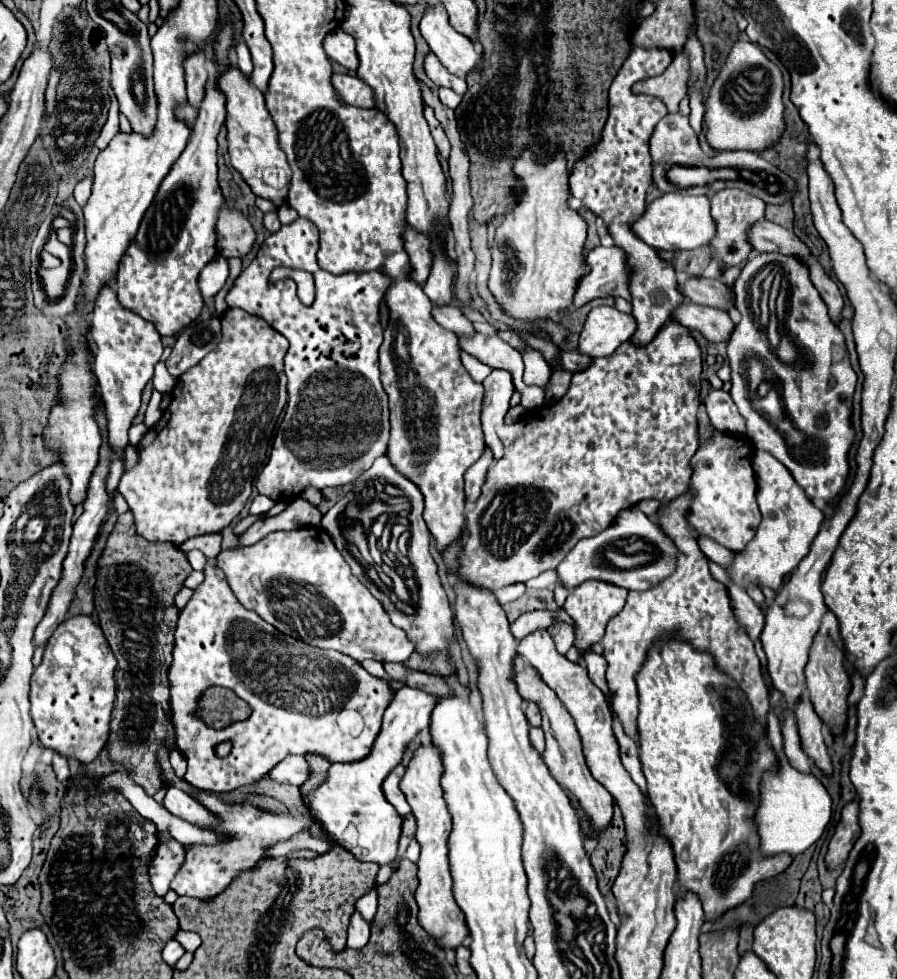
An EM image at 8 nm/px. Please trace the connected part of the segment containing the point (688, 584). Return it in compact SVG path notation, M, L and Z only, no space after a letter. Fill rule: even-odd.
M689 490L667 504L661 504L657 510L657 526L667 534L667 538L677 548L677 566L671 576L667 576L663 582L655 584L653 588L645 592L629 592L625 608L613 616L607 624L607 632L601 640L605 652L605 660L609 662L607 668L607 684L613 698L613 708L629 736L637 736L637 686L635 686L635 674L639 666L643 664L643 658L651 644L657 638L677 636L683 640L689 640L697 650L707 650L715 656L717 666L731 674L745 690L755 716L765 722L767 710L769 710L769 692L763 682L761 664L753 650L753 642L747 636L747 630L735 620L735 614L731 610L731 598L727 594L727 588L717 582L711 572L707 558L697 546L697 532L691 530L687 522L687 510L691 506L691 494Z

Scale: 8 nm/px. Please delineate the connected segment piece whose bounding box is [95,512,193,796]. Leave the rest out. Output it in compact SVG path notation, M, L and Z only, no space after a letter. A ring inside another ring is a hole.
M131 512L119 516L97 570L95 608L99 626L117 658L117 700L107 748L111 760L125 766L151 796L165 784L155 764L155 752L159 746L175 746L167 680L179 616L173 598L183 588L183 580L191 570L187 556L179 548L169 542L139 538Z

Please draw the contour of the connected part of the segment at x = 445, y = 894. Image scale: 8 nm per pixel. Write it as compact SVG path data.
M427 744L419 746L413 752L413 758L409 766L405 768L405 774L401 778L399 788L403 790L413 816L417 820L417 832L415 840L421 846L421 856L417 860L417 878L419 886L415 892L415 900L419 904L419 924L437 940L441 948L457 948L467 936L467 924L463 918L461 908L457 906L453 898L453 878L451 878L451 868L447 862L447 846L449 846L449 834L451 834L451 814L447 810L447 802L443 798L443 788L441 788L441 776L443 776L443 764L441 764L441 752L437 746Z

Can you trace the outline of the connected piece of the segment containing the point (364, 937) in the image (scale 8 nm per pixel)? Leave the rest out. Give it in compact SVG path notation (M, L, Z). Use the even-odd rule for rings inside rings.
M355 910L351 916L351 924L349 924L347 948L361 950L367 942L369 942L369 922Z

